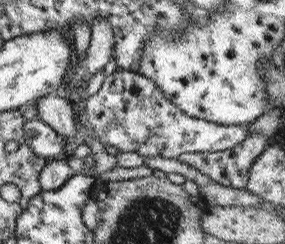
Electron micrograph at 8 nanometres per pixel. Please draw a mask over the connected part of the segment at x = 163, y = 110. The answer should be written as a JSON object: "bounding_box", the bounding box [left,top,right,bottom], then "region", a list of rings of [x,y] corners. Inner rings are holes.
{"bounding_box":[75,70,250,158],"region":[[[119,70],[105,76],[97,93],[84,98],[83,109],[75,108],[75,111],[86,132],[86,142],[87,137],[98,137],[105,145],[116,147],[118,152],[131,152],[145,157],[167,158],[185,153],[226,151],[246,138],[250,125],[216,124],[191,117],[169,102],[151,79],[137,72]]]}

